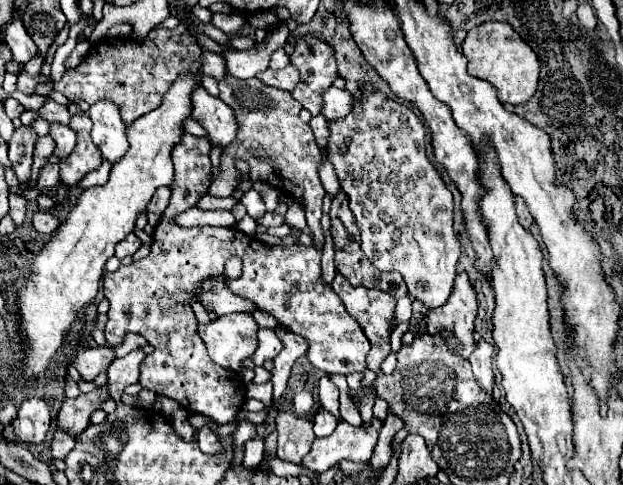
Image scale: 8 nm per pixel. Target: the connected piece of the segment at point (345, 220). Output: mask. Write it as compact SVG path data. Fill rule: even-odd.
M339 189L339 193L333 197L333 205L331 205L331 235L333 235L333 241L335 241L335 267L339 273L343 273L351 285L363 285L363 287L369 287L369 289L381 289L381 291L387 291L391 293L395 299L399 297L405 297L407 295L407 285L403 281L403 277L399 273L383 273L383 271L377 271L371 261L361 253L361 233L359 233L359 227L355 223L355 217L349 209L349 197L343 189ZM383 281L387 281L387 287L381 287Z

